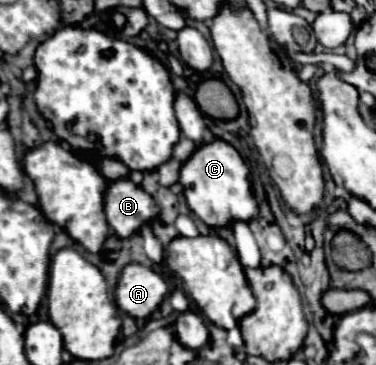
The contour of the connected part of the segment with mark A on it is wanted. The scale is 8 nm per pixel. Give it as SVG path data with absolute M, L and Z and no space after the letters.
M128 264L116 286L116 306L136 320L146 320L154 314L168 296L166 282L142 264Z

